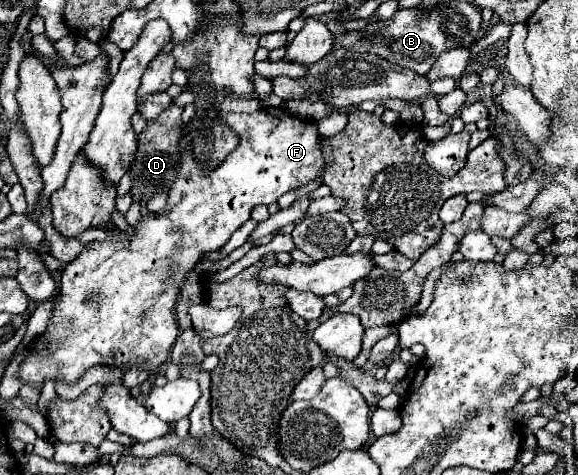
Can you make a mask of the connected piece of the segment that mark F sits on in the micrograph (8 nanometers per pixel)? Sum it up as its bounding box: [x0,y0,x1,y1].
[19,109,325,389]

